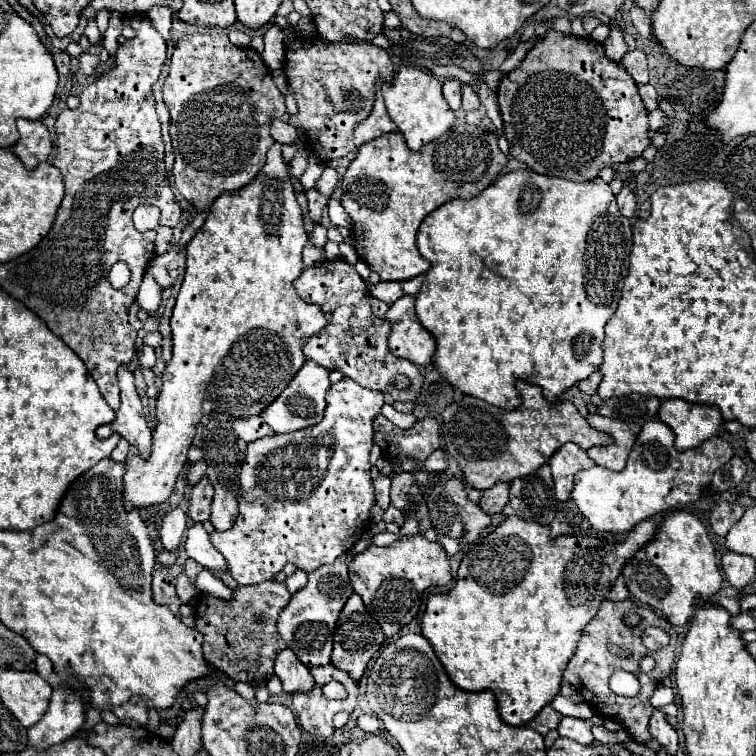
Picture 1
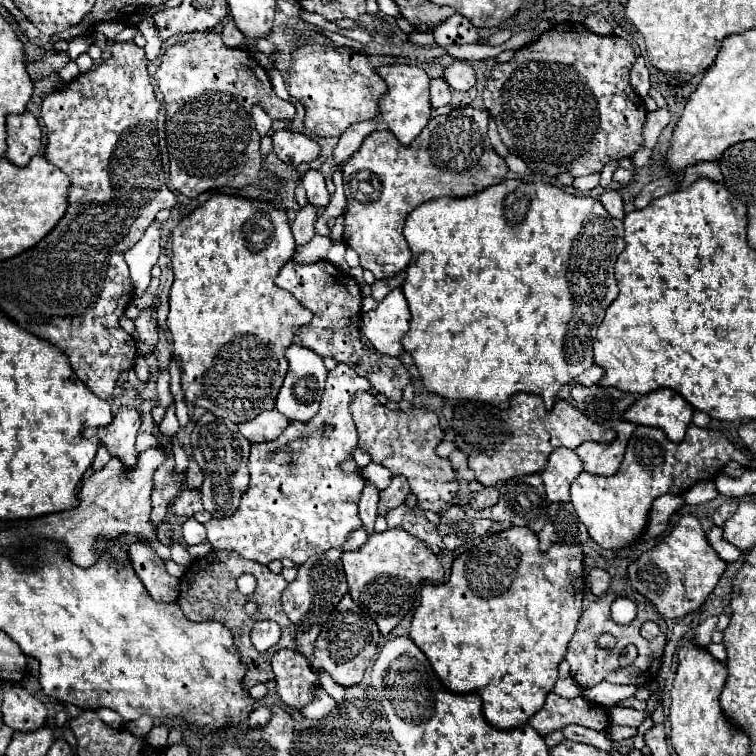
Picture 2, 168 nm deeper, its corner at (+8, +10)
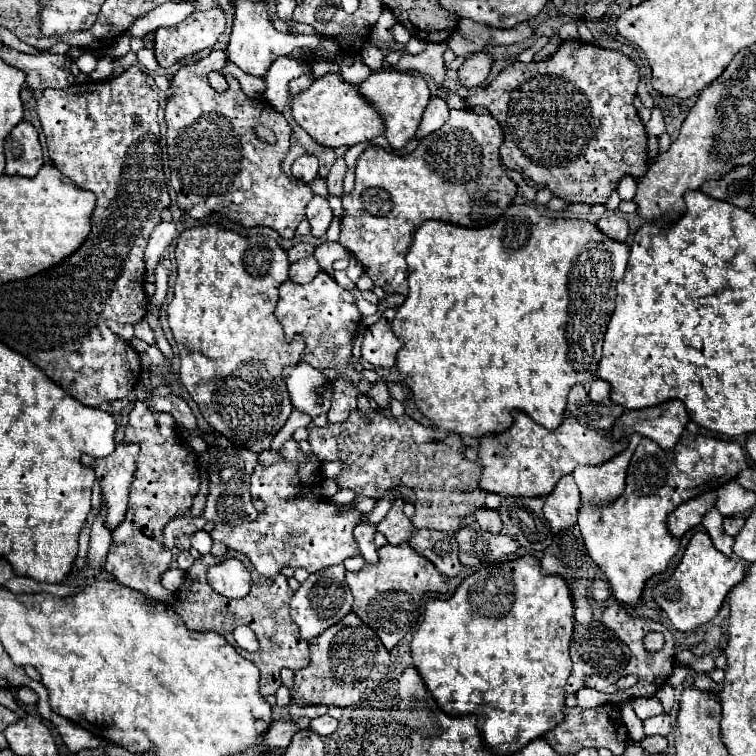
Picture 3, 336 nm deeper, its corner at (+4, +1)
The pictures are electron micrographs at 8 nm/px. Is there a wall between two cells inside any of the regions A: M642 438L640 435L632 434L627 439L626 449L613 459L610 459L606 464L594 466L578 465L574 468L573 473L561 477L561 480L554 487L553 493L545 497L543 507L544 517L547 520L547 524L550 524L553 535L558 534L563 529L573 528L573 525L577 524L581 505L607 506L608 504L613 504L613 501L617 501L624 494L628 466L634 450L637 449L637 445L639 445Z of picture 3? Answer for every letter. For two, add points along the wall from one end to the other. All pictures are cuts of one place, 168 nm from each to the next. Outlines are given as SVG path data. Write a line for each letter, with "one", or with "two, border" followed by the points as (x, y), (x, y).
A: two, border (571, 474), (574, 484), (578, 489), (580, 500), (583, 503)

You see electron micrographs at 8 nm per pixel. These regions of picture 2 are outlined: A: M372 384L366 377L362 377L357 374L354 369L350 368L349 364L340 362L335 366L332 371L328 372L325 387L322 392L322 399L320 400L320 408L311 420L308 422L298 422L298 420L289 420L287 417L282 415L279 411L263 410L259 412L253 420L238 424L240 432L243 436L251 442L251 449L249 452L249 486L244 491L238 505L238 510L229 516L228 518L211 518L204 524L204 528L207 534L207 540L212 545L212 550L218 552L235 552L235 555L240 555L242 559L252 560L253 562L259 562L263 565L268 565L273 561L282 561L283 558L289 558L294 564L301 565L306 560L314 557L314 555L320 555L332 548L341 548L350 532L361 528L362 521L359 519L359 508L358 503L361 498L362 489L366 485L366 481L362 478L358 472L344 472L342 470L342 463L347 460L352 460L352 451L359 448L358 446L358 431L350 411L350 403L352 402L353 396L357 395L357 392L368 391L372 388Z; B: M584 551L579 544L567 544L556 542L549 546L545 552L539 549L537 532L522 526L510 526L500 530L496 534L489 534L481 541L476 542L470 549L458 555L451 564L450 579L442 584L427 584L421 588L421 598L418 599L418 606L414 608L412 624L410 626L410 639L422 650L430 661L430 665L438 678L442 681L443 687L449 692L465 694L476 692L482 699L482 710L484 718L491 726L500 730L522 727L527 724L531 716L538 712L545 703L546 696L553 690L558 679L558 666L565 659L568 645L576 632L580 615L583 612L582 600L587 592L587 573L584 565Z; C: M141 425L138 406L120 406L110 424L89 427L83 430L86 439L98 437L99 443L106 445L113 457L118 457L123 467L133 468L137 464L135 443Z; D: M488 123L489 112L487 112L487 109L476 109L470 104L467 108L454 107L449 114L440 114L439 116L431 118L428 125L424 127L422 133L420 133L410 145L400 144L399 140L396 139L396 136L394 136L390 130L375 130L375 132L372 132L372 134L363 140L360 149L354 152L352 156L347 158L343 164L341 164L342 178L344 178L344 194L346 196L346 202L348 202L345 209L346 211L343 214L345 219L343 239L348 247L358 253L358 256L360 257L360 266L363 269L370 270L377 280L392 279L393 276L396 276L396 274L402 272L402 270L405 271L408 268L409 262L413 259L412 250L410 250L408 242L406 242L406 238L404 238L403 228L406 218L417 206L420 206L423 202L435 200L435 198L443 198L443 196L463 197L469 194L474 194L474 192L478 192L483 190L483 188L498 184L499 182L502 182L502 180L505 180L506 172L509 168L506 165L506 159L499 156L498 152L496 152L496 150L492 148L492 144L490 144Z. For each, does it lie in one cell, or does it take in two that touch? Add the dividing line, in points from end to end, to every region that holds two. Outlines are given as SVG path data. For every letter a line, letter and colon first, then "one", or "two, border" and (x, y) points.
A: two, border (290, 420), (276, 437), (251, 443)
B: one
C: one
D: one

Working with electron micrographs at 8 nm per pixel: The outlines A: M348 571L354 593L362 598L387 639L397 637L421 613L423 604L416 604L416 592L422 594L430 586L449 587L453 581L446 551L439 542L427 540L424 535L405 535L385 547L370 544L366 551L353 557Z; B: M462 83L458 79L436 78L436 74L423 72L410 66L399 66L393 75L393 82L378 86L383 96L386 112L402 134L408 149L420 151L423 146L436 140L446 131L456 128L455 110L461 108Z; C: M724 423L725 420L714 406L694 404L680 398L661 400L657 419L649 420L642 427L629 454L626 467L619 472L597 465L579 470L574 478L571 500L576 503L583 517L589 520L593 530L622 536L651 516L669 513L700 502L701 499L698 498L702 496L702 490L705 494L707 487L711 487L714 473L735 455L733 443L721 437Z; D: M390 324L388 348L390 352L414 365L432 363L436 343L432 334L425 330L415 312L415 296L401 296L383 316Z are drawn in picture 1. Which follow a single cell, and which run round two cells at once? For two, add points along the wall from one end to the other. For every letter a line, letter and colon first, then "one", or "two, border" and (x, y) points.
A: one
B: two, border (442, 80), (441, 92), (443, 98), (453, 111)
C: two, border (657, 419), (670, 428), (673, 445), (678, 450), (696, 446), (711, 435), (720, 435)
D: one

